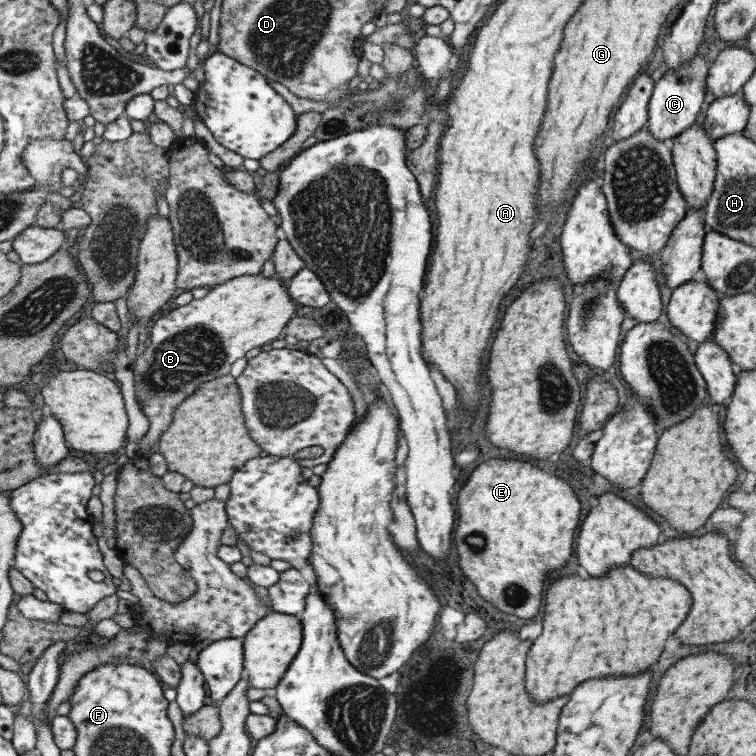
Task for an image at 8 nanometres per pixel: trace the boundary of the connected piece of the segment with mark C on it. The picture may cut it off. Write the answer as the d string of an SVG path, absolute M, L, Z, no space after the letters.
M699 53L688 62L684 62L679 68L667 70L657 83L652 86L647 103L646 130L657 140L665 140L670 143L673 137L687 130L694 122L697 112L701 110L703 98L705 98L705 77L708 73L707 64Z

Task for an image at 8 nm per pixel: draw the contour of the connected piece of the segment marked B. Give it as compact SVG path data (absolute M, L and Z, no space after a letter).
M257 273L212 286L202 298L191 299L150 323L146 334L151 342L131 365L134 396L149 421L137 455L148 448L157 452L158 438L167 428L175 404L204 382L227 374L231 363L247 350L280 338L294 312L295 304L280 278Z

